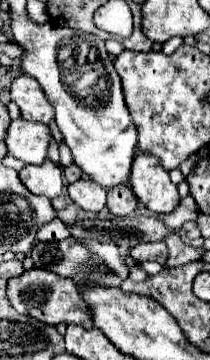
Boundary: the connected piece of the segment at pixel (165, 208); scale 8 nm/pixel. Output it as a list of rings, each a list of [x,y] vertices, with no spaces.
[[[141,154],[133,160],[131,188],[137,200],[157,214],[169,214],[179,206],[177,186],[169,180],[159,160],[151,154]]]

